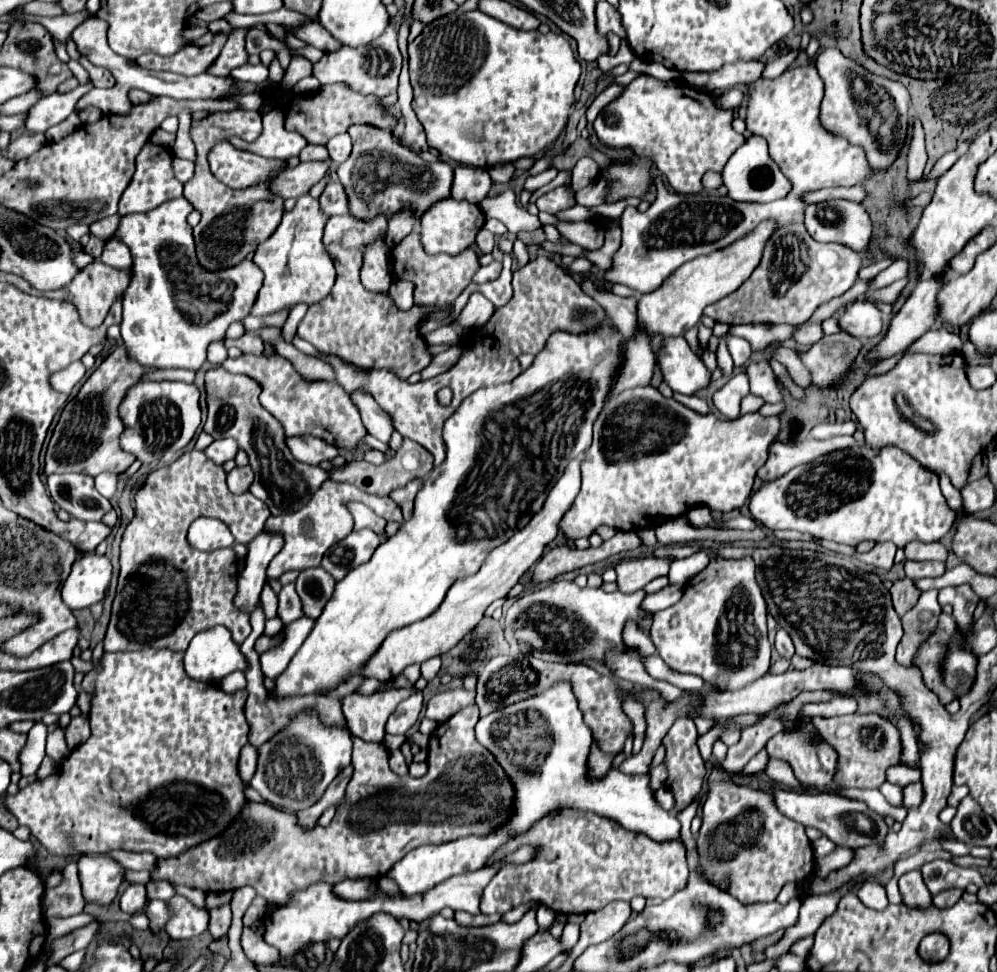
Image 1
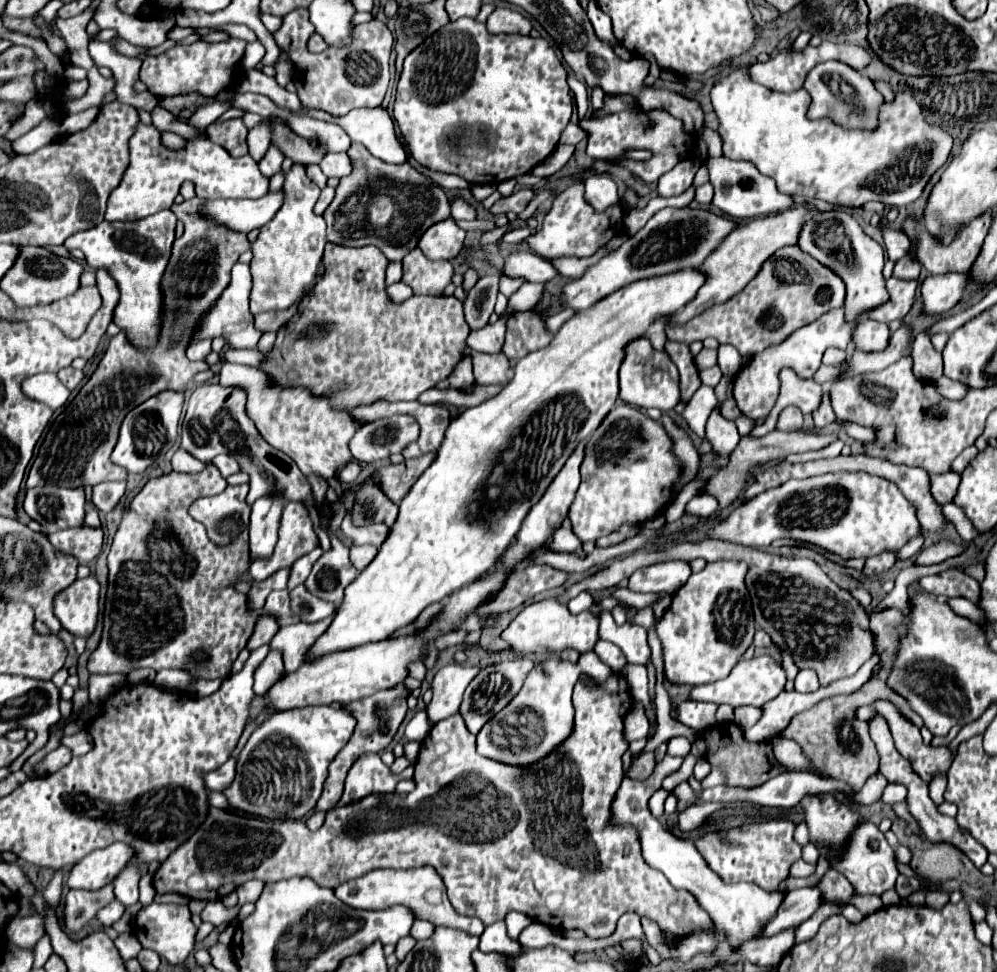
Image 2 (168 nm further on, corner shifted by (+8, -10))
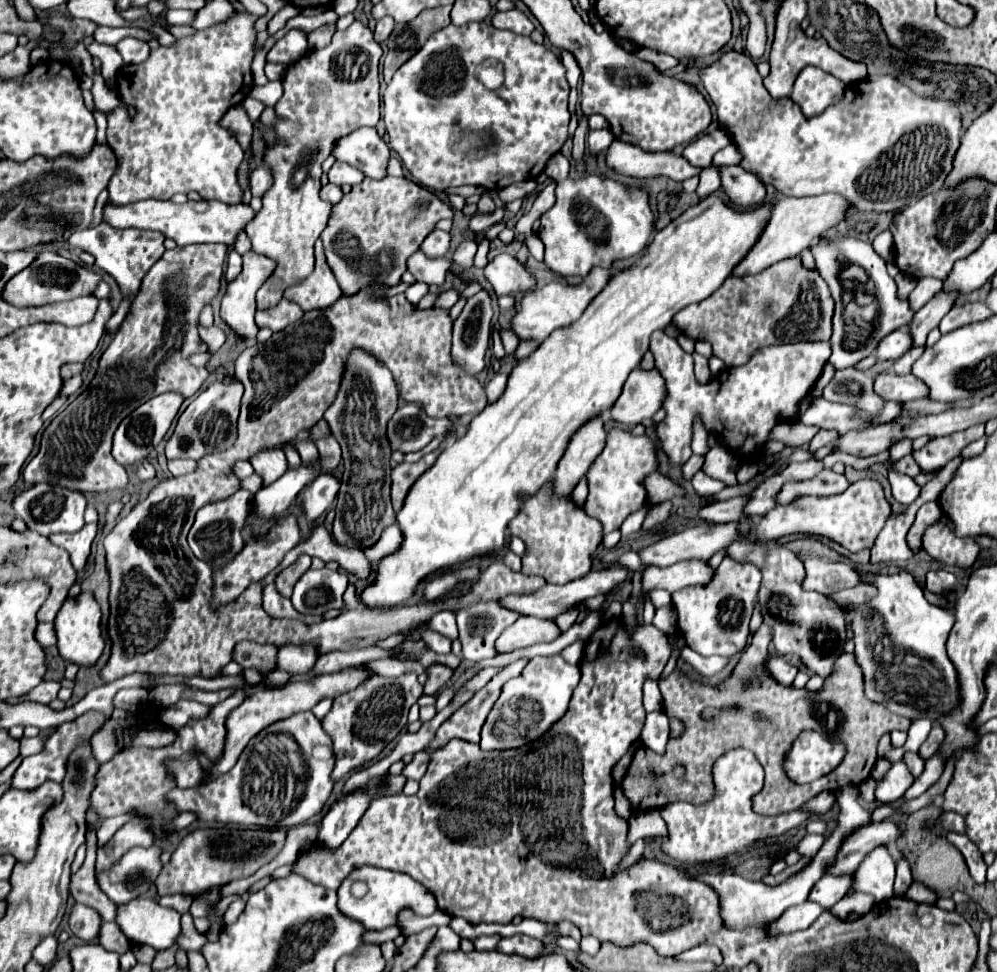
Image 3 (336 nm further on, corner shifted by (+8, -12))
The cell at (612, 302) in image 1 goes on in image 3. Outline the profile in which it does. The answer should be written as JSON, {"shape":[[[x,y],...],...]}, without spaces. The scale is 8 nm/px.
{"shape":[[[634,368],[622,388],[622,394],[610,408],[610,420],[628,426],[652,418],[660,410],[664,392],[664,380],[656,370],[646,372]]]}

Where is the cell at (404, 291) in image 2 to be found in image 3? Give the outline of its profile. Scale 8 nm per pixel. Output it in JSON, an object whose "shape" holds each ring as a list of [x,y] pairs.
{"shape":[[[416,282],[406,290],[405,296],[412,304],[416,305],[427,294],[428,290],[427,284]]]}

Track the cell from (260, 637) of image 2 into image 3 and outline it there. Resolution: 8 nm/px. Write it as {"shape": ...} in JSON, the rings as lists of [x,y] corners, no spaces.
{"shape":[[[240,642],[234,652],[232,652],[232,660],[238,662],[244,670],[246,668],[256,668],[262,678],[268,676],[270,672],[274,672],[278,668],[278,658],[276,658],[276,648],[268,646],[268,644],[254,644],[254,642]]]}

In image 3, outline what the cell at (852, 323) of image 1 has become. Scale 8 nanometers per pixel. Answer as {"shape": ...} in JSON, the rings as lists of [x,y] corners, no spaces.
{"shape":[[[904,328],[898,332],[892,332],[890,336],[886,336],[886,340],[882,340],[882,344],[878,344],[878,360],[886,362],[886,360],[898,360],[900,356],[904,356],[908,350],[912,348],[912,336],[910,332]]]}

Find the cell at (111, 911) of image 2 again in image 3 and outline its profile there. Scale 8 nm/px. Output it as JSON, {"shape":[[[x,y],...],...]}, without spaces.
{"shape":[[[74,904],[68,914],[68,926],[74,936],[78,936],[84,942],[90,942],[98,936],[100,916],[96,910],[92,910],[84,904]]]}

